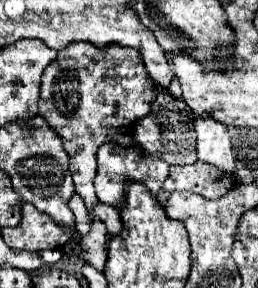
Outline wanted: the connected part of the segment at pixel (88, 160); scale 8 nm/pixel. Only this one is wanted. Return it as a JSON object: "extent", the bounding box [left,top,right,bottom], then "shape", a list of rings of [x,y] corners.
{"extent":[40,43,160,271],"shape":[[[72,43],[68,49],[60,51],[56,61],[44,69],[42,87],[40,87],[40,115],[52,125],[58,137],[64,143],[64,151],[70,157],[70,173],[74,179],[76,193],[84,199],[88,215],[92,217],[92,229],[76,241],[68,241],[62,247],[62,253],[74,255],[84,263],[92,265],[96,271],[104,271],[106,249],[108,249],[108,231],[106,225],[92,215],[96,207],[94,193],[94,175],[96,175],[96,153],[100,145],[116,141],[122,147],[134,147],[136,141],[130,135],[132,125],[150,113],[150,103],[160,93],[149,75],[144,73],[144,63],[140,53],[130,47],[110,45],[108,49],[96,49],[88,43]]]}

